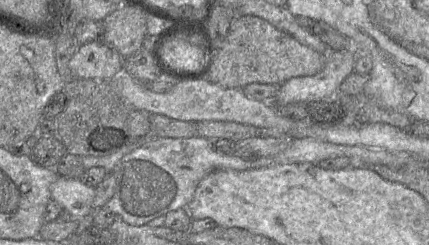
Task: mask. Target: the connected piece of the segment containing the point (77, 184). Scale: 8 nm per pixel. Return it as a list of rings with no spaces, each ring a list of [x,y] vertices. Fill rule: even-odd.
[[[59,177],[50,187],[51,199],[78,220],[93,214],[95,188],[81,179]]]

